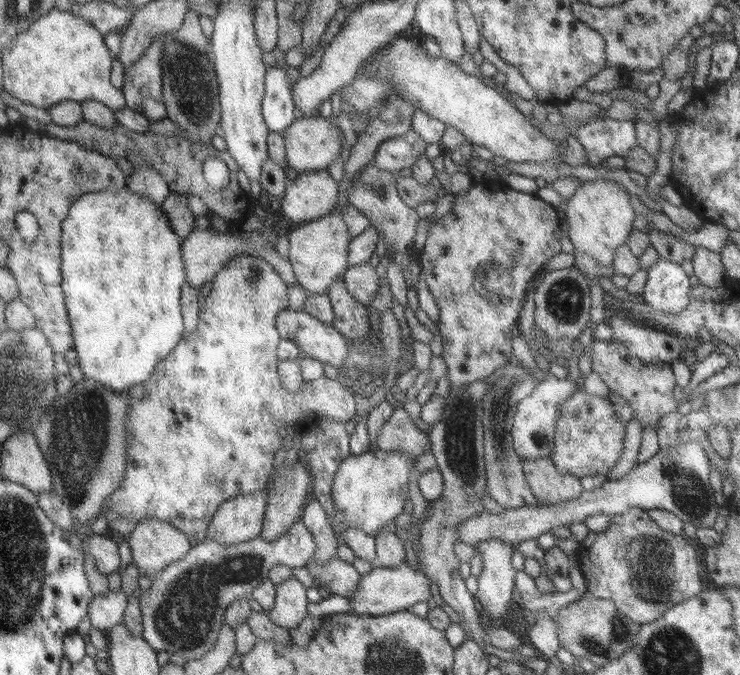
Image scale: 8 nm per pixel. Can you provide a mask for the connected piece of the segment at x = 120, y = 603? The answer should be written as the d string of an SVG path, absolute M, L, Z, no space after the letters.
M122 589L108 591L106 595L96 594L88 610L92 627L106 632L118 626L123 622L127 604L128 597Z

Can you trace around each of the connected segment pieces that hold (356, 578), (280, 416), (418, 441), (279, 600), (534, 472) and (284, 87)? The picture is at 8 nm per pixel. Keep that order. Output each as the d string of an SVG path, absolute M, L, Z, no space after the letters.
M338 557L329 562L317 562L313 558L306 568L314 579L313 587L326 586L332 594L348 597L358 589L361 575L353 564L347 564Z
M240 255L222 267L222 270L213 278L208 287L208 292L204 297L205 300L200 307L200 322L194 332L185 333L184 338L170 351L164 361L158 363L154 368L154 375L147 381L130 387L128 392L129 408L132 408L126 416L126 429L128 429L128 447L126 448L126 457L129 464L126 464L125 476L122 479L121 487L109 497L107 501L107 512L110 519L109 529L120 534L124 538L132 535L134 528L142 520L158 518L163 522L169 522L174 525L179 532L186 534L186 537L196 542L201 542L207 538L209 524L223 503L238 496L246 496L251 493L261 492L266 489L268 474L272 474L272 460L276 450L282 446L282 441L278 438L278 428L294 429L302 415L308 415L310 411L318 413L325 417L333 418L336 421L350 421L356 416L356 398L355 392L351 392L345 382L340 379L330 379L322 377L316 381L311 381L306 387L306 391L300 395L287 395L287 391L281 384L280 373L277 372L277 365L280 363L280 355L277 352L278 343L281 342L282 336L278 332L276 325L276 316L281 311L288 309L288 285L282 280L278 271L268 261L252 257L251 255Z
M401 406L394 408L388 421L378 429L376 447L385 451L408 453L415 461L431 449L429 434L421 431Z
M292 577L278 584L276 592L274 608L266 611L266 613L270 615L272 622L275 622L278 626L282 626L282 628L286 628L287 630L296 629L300 625L300 620L306 616L306 604L308 604L308 600L306 600L306 586L300 580Z
M550 457L523 459L522 464L526 480L537 500L543 500L545 505L578 499L584 491L580 485L580 477L570 473L562 475Z
M270 67L266 72L265 86L265 119L273 132L281 133L292 124L296 109L293 101L293 85L289 82L287 70Z

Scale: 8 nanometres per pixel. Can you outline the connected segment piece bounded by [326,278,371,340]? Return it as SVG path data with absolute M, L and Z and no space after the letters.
M341 278L330 286L326 294L333 303L333 327L351 340L364 340L371 328L367 306L353 298Z

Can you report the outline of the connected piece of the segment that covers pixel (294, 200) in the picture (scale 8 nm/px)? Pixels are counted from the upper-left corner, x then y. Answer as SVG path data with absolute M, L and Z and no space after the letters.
M327 169L291 175L278 205L292 222L313 221L338 207L338 186Z

